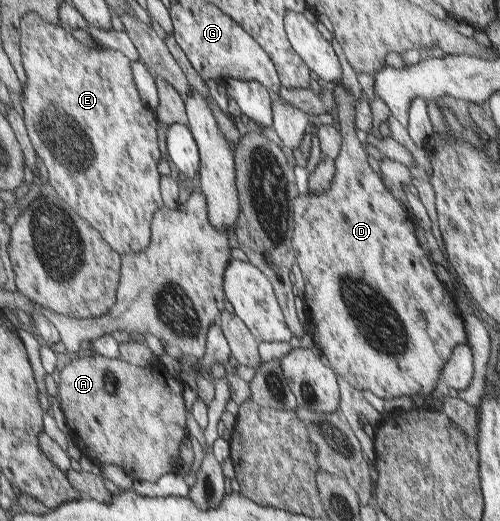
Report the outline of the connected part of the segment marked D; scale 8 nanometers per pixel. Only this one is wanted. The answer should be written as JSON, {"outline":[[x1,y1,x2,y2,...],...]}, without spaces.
{"outline":[[336,82,337,86,334,88,332,94,336,101,335,116,341,130,340,134,340,148,338,156,334,159,335,174,331,178,329,188,321,194,296,194,290,198,290,214,292,223,290,230,287,232,290,238,290,248,294,256,294,262,299,266,301,277,305,282,305,314,307,314,307,331,313,336,312,340,315,347,321,352,321,359,333,371,337,378,347,380,348,384,354,390,359,392,367,390,375,394,378,398,393,398,395,396,411,397,415,394,421,394,423,397,431,396,433,386,437,382,437,378,441,378,442,367,446,365,452,357,451,350,455,350,460,345,467,343,464,327,462,324,462,316,455,299,449,296,449,292,443,288,443,284,439,280,435,280,437,276,431,270,431,264,425,256,425,252,419,248,417,238,415,238,415,224,411,222,409,214,397,204,397,200,389,194,387,188,383,186,381,178,369,168,369,164,365,162,365,152,358,142,358,138,354,134,353,117,357,110,355,102,352,97,342,88,342,83]]}

